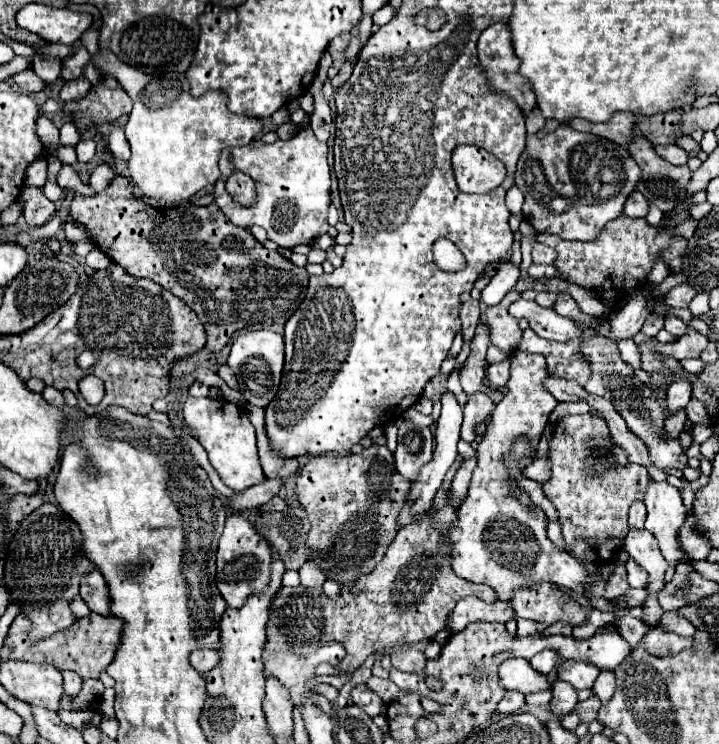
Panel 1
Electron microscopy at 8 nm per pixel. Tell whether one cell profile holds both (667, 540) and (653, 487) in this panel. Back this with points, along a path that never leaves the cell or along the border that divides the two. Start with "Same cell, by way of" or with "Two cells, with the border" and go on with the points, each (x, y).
Same cell, by way of (660, 490)

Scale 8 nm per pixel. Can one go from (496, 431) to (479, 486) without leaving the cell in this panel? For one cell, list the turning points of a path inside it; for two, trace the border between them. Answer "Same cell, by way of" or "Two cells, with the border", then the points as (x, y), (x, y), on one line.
Same cell, by way of (486, 458), (483, 484)

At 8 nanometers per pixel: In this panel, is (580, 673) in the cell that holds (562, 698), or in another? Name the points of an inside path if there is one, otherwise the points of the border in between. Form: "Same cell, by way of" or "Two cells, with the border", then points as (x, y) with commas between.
Two cells, with the border (558, 679), (568, 682), (569, 684), (571, 684), (571, 686), (574, 686), (578, 691)

